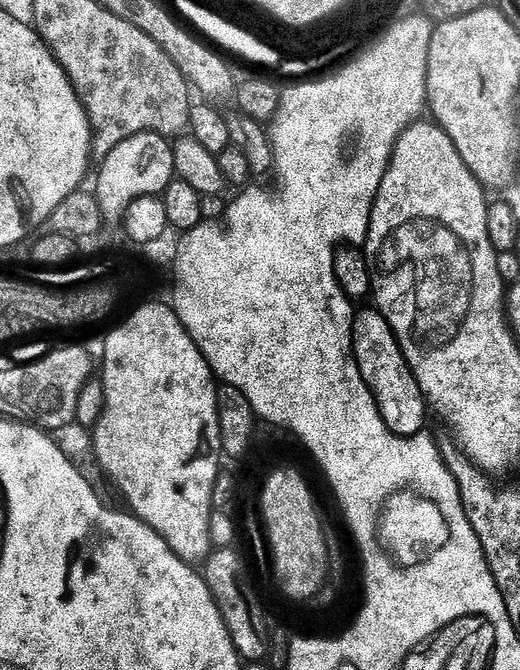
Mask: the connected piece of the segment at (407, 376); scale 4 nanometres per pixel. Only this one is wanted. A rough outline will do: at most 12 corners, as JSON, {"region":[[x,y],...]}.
{"region":[[375,306],[352,317],[358,370],[391,432],[430,409]]}

